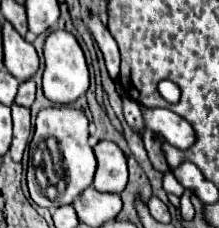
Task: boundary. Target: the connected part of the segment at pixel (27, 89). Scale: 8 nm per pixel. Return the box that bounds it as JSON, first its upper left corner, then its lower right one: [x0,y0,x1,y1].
[16,79,36,107]

